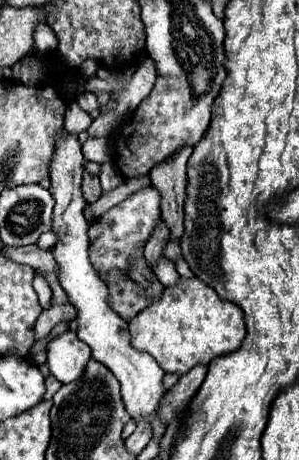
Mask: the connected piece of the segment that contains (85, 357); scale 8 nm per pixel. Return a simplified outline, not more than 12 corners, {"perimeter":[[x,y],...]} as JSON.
{"perimeter":[[71,329],[47,345],[49,371],[77,381],[91,349]]}

